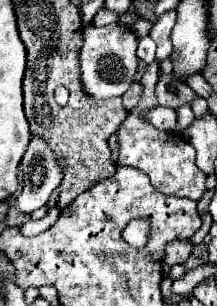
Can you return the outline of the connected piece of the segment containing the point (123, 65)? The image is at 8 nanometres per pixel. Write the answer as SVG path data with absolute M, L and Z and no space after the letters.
M110 23L106 27L84 27L84 45L80 51L80 71L82 85L96 99L118 97L128 91L132 85L138 57L136 57L136 35L130 29L124 29L118 23Z

